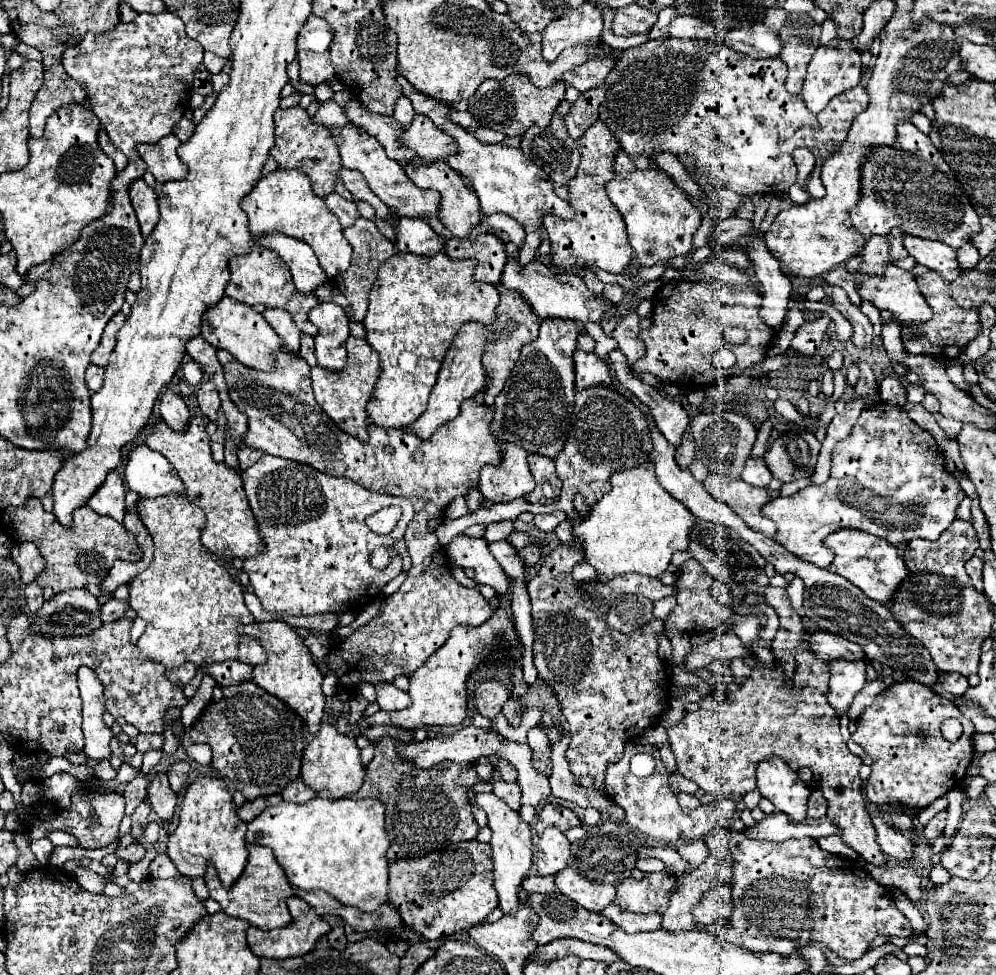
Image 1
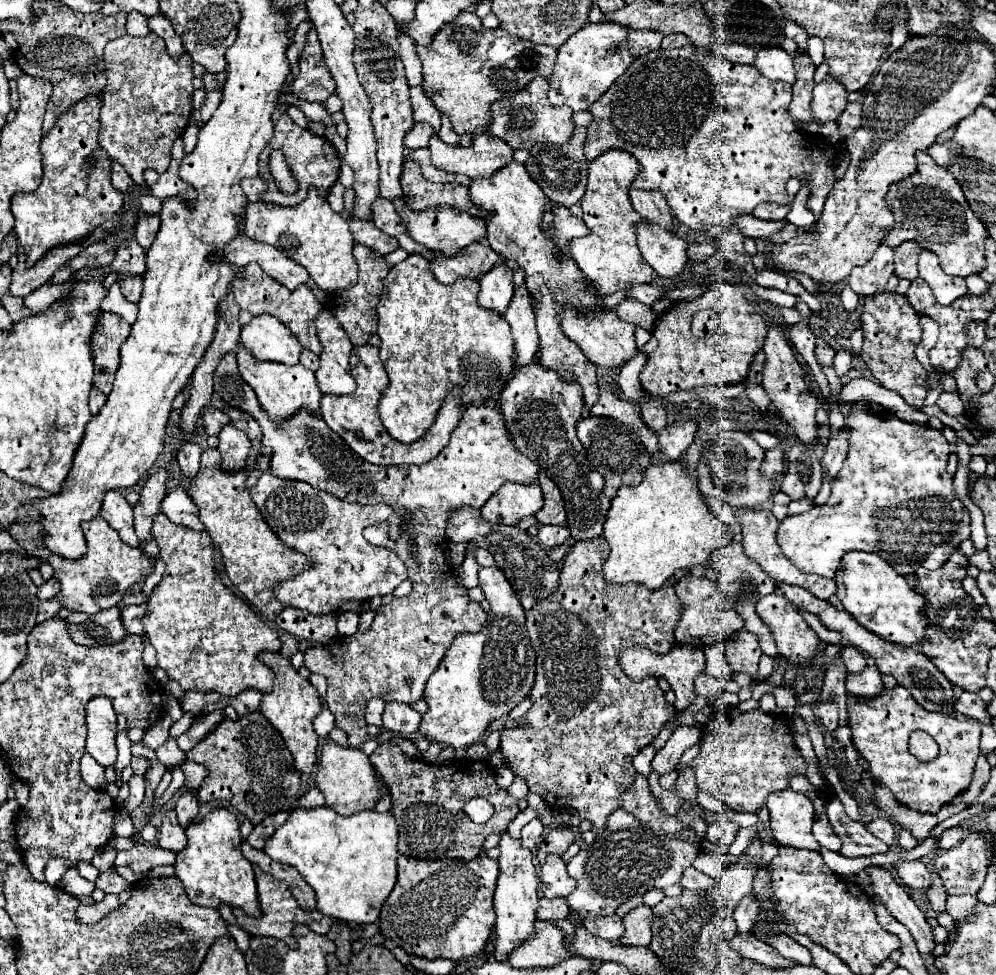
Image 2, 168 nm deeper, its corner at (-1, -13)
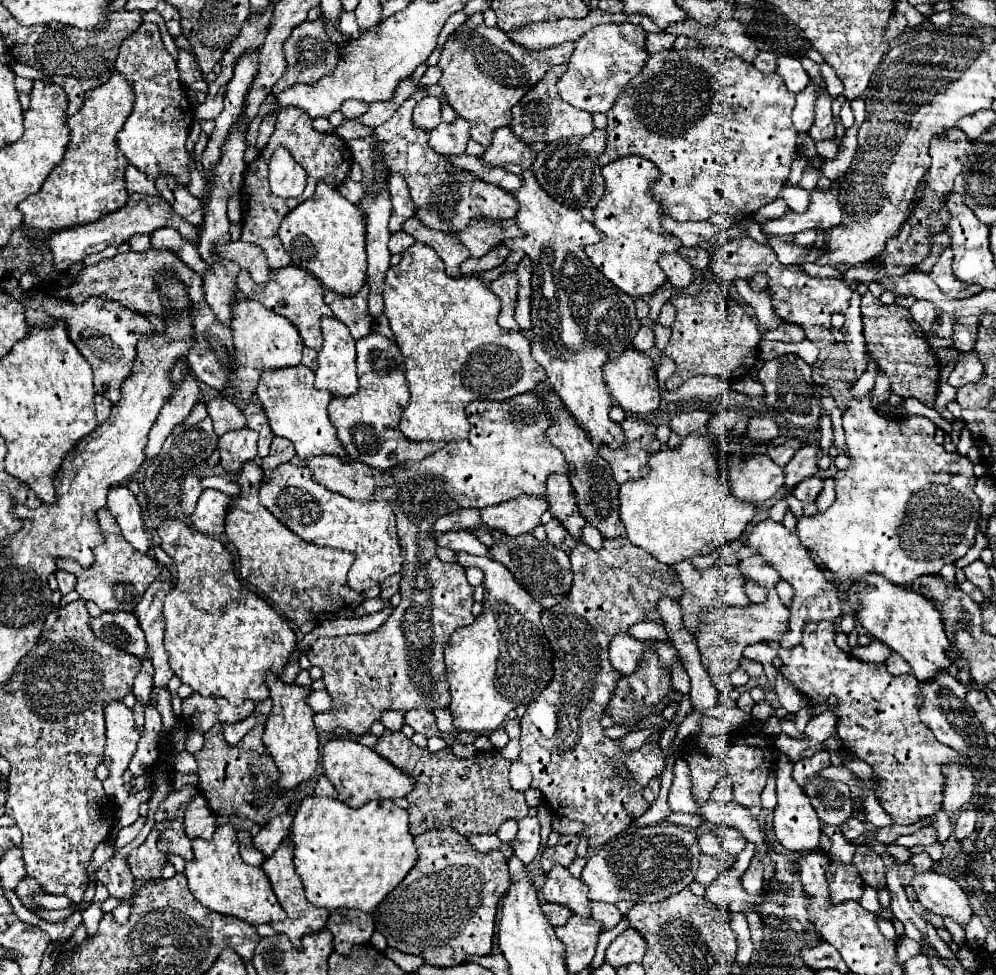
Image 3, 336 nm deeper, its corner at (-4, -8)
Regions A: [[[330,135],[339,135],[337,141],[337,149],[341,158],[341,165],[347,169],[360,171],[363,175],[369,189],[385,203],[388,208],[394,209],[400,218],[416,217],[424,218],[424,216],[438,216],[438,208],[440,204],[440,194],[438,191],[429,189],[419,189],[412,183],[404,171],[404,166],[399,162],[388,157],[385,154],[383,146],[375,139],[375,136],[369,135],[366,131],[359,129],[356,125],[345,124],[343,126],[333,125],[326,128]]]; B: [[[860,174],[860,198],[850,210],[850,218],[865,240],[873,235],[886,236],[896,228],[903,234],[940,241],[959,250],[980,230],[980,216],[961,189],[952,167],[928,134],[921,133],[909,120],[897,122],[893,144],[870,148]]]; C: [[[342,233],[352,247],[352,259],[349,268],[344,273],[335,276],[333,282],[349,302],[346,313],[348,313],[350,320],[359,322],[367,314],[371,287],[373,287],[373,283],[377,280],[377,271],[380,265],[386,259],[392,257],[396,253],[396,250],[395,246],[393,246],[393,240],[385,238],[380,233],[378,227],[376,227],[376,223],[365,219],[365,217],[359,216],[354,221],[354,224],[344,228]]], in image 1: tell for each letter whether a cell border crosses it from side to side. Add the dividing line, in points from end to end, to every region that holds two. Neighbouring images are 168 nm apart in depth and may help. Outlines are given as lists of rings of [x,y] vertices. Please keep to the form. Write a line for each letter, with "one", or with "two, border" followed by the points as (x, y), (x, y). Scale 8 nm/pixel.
A: one
B: one
C: one

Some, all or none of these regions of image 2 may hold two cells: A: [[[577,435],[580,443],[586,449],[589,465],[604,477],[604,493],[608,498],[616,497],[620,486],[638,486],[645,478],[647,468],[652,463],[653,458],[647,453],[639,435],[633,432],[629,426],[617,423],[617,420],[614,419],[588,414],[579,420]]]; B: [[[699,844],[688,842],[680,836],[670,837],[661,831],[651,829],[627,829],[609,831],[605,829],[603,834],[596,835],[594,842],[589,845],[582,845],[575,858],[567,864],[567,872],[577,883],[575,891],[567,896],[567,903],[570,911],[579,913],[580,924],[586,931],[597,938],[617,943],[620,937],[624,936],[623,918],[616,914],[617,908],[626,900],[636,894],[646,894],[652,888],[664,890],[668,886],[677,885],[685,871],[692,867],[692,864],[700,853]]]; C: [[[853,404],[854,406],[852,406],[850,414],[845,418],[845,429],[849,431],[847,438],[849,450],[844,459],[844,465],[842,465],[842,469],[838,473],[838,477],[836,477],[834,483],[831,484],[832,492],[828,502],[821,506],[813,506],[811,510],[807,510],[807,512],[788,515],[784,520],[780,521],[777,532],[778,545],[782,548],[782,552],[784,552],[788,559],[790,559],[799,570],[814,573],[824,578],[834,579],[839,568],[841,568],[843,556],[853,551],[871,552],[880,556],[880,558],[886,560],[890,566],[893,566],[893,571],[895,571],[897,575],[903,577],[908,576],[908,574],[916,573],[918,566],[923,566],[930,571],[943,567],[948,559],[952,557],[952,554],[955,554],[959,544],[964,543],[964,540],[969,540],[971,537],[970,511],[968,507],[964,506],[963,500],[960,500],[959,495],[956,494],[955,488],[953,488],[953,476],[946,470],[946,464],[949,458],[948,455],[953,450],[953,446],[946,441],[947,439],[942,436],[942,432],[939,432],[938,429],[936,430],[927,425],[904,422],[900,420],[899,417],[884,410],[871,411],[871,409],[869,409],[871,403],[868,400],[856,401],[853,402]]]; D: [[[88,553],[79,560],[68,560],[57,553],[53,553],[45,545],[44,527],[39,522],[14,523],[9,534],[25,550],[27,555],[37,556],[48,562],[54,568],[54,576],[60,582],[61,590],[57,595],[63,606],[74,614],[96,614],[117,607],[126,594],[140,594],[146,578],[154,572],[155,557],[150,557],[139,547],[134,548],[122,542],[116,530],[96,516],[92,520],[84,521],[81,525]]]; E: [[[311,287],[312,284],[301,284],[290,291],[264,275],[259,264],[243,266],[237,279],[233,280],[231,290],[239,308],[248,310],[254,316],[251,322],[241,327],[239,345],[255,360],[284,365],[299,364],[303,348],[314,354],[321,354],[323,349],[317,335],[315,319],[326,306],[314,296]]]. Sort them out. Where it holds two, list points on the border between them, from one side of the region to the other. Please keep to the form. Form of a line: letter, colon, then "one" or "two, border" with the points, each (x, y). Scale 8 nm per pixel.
A: one
B: two, border (615, 913), (584, 916), (581, 918)
C: one
D: one
E: two, border (254, 316), (265, 312), (270, 313), (291, 332), (303, 347)

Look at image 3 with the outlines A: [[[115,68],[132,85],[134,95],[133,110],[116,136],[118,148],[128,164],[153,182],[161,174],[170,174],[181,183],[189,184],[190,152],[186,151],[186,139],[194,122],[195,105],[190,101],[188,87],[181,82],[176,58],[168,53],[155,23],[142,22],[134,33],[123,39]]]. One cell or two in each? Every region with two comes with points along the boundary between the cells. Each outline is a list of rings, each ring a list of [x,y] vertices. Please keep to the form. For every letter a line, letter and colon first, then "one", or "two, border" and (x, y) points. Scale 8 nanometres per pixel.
A: one

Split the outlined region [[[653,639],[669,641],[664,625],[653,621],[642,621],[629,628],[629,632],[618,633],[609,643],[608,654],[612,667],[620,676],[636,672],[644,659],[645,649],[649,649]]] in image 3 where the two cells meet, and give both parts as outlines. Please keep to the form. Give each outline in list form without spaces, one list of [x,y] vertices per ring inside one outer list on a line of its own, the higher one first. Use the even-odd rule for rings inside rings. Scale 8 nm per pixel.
[[[642,621],[636,625],[632,625],[631,628],[629,628],[628,634],[638,640],[648,640],[651,642],[653,639],[657,639],[671,643],[667,632],[665,632],[664,625],[653,621]]]
[[[628,632],[618,633],[609,643],[608,654],[612,667],[619,671],[620,676],[629,676],[636,672],[644,659],[645,649],[649,649],[648,640],[632,638]]]

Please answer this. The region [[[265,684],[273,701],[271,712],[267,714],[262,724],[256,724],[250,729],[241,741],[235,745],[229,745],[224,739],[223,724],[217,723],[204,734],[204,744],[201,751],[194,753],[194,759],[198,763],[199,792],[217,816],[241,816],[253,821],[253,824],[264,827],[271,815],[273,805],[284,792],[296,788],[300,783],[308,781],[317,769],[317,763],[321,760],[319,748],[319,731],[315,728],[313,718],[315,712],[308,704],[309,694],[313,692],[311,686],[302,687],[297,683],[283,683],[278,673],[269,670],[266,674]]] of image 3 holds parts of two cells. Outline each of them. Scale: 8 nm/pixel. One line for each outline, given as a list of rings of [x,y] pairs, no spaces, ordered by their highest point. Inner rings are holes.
[[[272,670],[266,674],[265,684],[269,689],[273,706],[269,715],[263,719],[265,732],[262,741],[280,771],[279,789],[284,793],[308,781],[321,760],[319,731],[313,722],[315,712],[308,704],[309,694],[314,690],[311,686],[302,687],[297,683],[283,683],[278,673]]]
[[[217,723],[211,727],[209,732],[204,734],[204,744],[201,751],[194,753],[194,759],[198,763],[198,775],[199,775],[199,792],[203,794],[203,798],[207,800],[207,803],[217,816],[241,816],[253,821],[253,824],[264,827],[271,815],[273,805],[277,799],[282,796],[283,792],[279,789],[279,778],[281,777],[278,767],[273,760],[270,753],[264,747],[262,741],[263,733],[265,732],[264,724],[256,724],[255,727],[250,729],[241,741],[235,745],[229,745],[224,739],[223,724]]]

